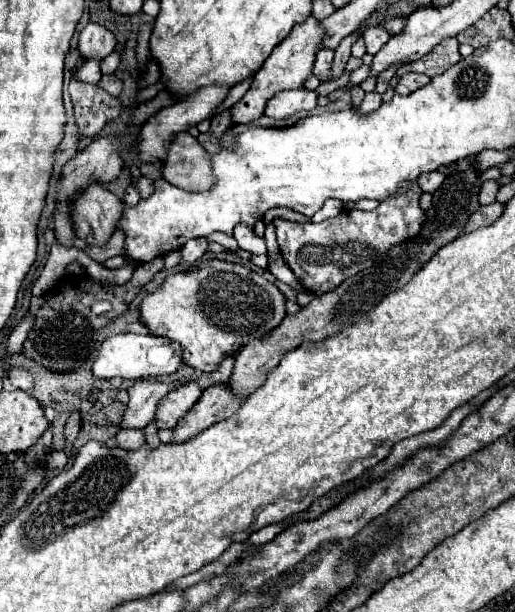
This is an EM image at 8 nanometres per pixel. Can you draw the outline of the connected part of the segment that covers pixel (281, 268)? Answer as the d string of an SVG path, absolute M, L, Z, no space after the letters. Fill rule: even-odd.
M281 254L275 256L275 258L269 258L267 270L269 270L275 278L279 278L281 282L287 282L289 286L293 286L293 288L297 288L297 290L303 290L303 286L301 286L299 282L295 282L295 274L291 274L291 268L287 266L287 262L283 260Z

